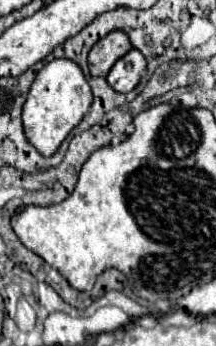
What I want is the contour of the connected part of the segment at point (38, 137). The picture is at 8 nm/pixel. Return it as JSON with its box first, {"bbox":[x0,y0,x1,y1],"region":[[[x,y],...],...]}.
{"bbox":[23,58,91,156],"region":[[[55,58],[47,62],[35,76],[25,106],[23,106],[23,126],[27,140],[43,154],[51,156],[59,144],[67,138],[67,134],[83,120],[91,106],[91,88],[85,80],[83,70],[67,60],[67,58]]]}

